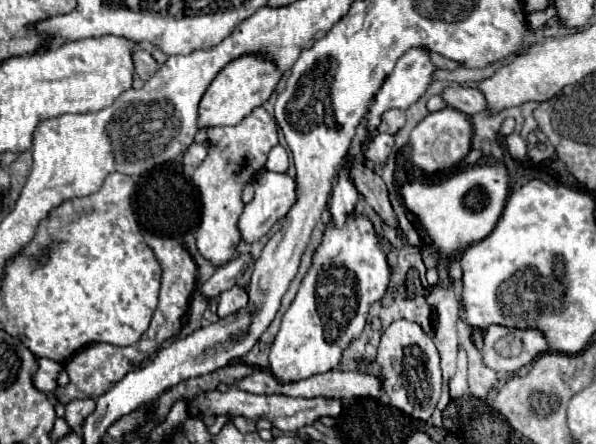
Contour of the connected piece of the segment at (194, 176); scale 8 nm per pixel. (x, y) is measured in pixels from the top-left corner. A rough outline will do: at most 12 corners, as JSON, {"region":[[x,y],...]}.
{"region":[[256,108],[238,126],[200,128],[190,174],[202,202],[196,246],[222,266],[240,242],[242,190],[278,144]]}

